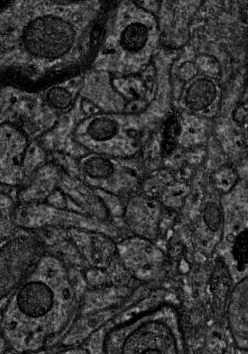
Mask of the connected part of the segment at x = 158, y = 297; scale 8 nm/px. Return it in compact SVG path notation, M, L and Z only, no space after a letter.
M167 286L157 288L135 305L116 315L112 321L116 327L127 324L143 314L156 311L166 305L170 306L173 299L179 307L180 299L176 292Z

